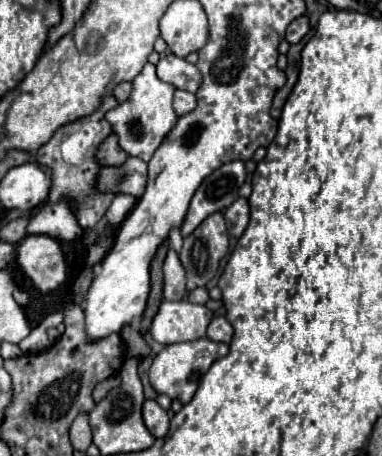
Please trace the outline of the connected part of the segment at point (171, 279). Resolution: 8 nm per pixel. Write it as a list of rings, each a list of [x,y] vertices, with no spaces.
[[[169,249],[165,263],[163,263],[163,277],[165,277],[165,287],[163,287],[163,297],[169,301],[179,301],[185,297],[185,269],[173,249]]]

